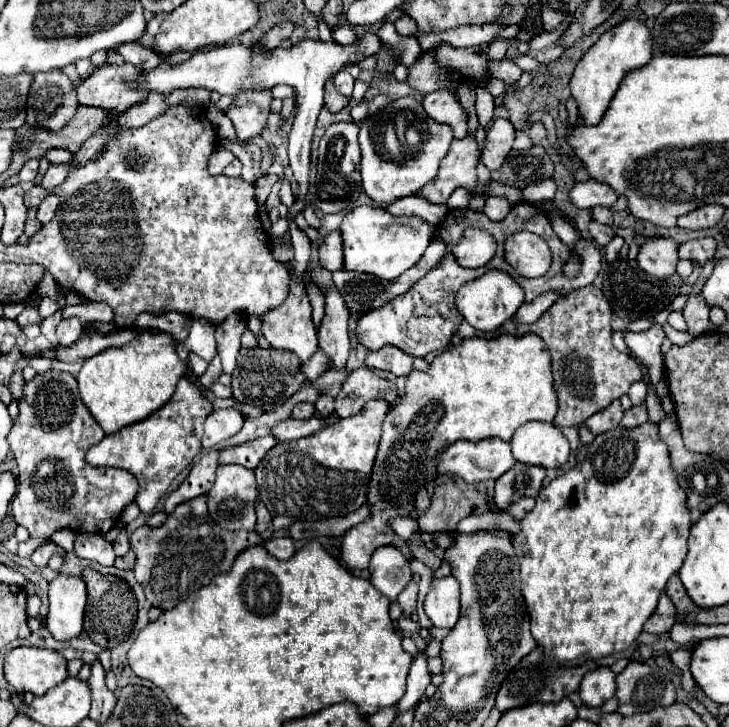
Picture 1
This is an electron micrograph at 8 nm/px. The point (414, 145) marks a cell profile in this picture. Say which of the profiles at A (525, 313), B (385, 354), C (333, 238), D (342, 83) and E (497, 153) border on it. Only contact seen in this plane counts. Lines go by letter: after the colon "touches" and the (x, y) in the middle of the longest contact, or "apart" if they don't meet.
A: apart
B: apart
C: apart
D: apart
E: apart

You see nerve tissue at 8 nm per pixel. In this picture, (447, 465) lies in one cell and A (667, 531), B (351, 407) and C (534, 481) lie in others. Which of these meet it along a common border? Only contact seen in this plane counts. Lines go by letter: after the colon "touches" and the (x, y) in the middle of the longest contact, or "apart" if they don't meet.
A: apart
B: apart
C: touches (506, 471)

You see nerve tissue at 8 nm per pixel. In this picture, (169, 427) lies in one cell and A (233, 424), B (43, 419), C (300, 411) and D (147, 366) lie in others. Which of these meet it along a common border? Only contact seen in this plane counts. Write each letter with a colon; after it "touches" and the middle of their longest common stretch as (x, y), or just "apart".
A: touches (203, 429)
B: touches (111, 466)
C: apart
D: touches (148, 415)

